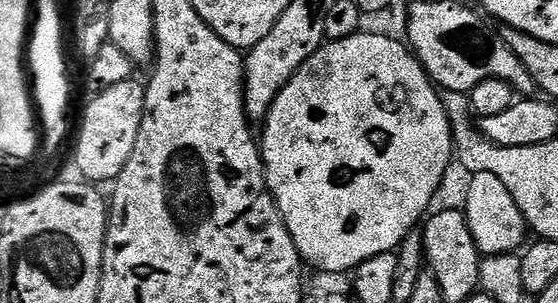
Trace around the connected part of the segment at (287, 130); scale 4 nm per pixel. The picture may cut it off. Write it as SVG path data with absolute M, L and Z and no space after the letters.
M366 30L344 38L343 41L329 41L323 44L316 54L312 54L312 58L308 58L308 62L304 62L304 66L300 66L300 70L288 82L288 86L280 90L276 102L270 107L270 112L261 125L263 128L262 136L260 132L260 151L262 165L266 168L266 186L278 204L280 214L288 226L288 234L292 234L292 242L302 255L303 261L309 267L311 264L322 272L349 273L360 267L368 258L376 258L376 254L394 252L398 249L406 235L423 223L424 217L429 213L429 203L432 202L450 162L455 159L454 128L450 124L439 89L413 51L403 41L402 44L390 36L373 36Z

